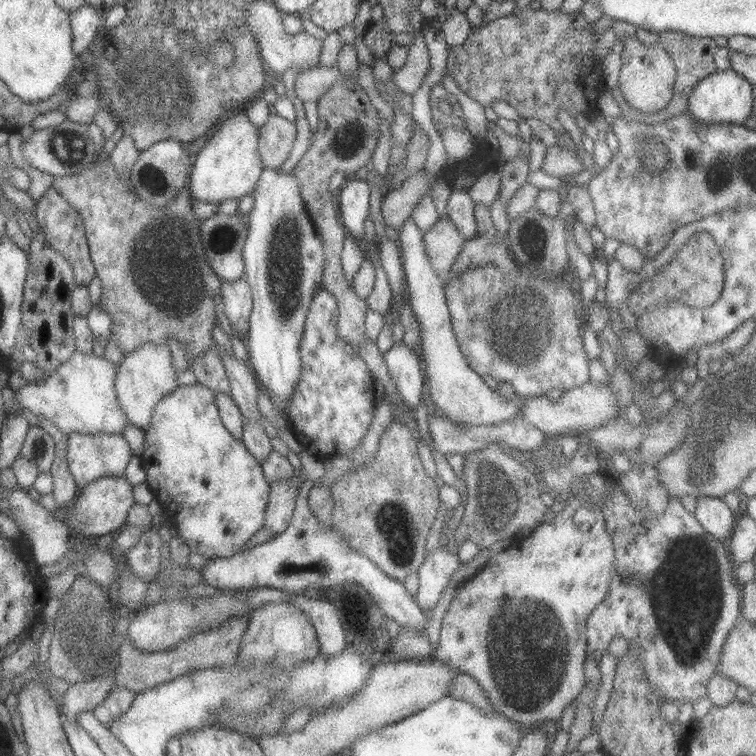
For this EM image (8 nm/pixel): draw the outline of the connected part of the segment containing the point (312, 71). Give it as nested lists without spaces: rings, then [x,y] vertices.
[[[315,65],[297,73],[292,90],[301,102],[316,102],[331,84],[345,80],[355,81],[356,79],[355,76],[341,76],[335,65],[330,67]]]

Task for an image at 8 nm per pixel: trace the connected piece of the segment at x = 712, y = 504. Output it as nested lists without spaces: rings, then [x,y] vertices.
[[[699,495],[695,499],[695,520],[715,540],[727,544],[727,538],[731,536],[736,515],[733,510],[727,508],[723,501],[715,497]]]

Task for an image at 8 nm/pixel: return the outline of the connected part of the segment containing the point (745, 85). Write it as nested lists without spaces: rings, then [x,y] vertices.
[[[729,68],[717,70],[703,77],[691,87],[687,95],[687,108],[683,113],[701,126],[709,126],[709,124],[743,125],[753,108],[752,88],[752,84],[747,82],[743,76],[739,76],[739,73]]]

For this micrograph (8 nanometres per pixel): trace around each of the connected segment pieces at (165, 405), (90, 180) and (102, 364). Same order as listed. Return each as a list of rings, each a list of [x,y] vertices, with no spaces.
[[[197,384],[178,385],[159,400],[144,430],[143,451],[138,458],[146,472],[145,484],[189,550],[208,559],[227,558],[241,551],[243,544],[263,527],[268,482],[260,464],[223,426],[211,390]]]
[[[103,157],[77,174],[54,176],[51,188],[59,192],[82,218],[88,256],[100,283],[97,307],[111,318],[108,338],[115,341],[119,356],[131,352],[139,344],[165,343],[168,337],[177,340],[182,348],[186,346],[192,358],[209,350],[214,342],[211,339],[215,319],[213,297],[215,293],[219,295],[221,281],[211,273],[205,261],[198,236],[201,220],[193,216],[191,201],[194,199],[189,190],[181,188],[173,200],[161,208],[147,207],[133,192],[129,176],[119,176],[111,162]]]
[[[75,352],[69,356],[63,364],[55,368],[41,383],[25,384],[19,390],[15,391],[15,404],[19,404],[21,412],[29,410],[36,418],[47,419],[51,421],[57,430],[64,435],[79,433],[94,435],[97,433],[109,434],[115,433],[121,435],[121,430],[127,426],[127,417],[123,415],[117,397],[114,392],[114,379],[117,373],[117,366],[107,362],[107,360],[93,360],[91,356]]]

